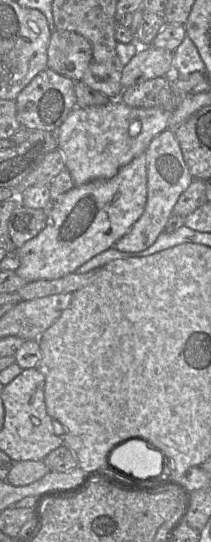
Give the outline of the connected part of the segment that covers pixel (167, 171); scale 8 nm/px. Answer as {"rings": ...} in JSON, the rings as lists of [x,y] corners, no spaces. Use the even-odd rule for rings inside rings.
{"rings":[[[165,130],[157,135],[147,148],[145,152],[147,164],[147,202],[145,210],[131,229],[112,248],[122,252],[139,252],[149,248],[164,232],[179,196],[194,180],[184,161],[174,133],[172,130]]]}

